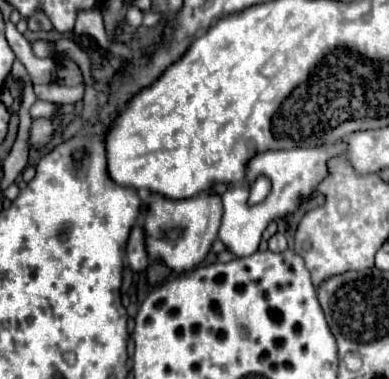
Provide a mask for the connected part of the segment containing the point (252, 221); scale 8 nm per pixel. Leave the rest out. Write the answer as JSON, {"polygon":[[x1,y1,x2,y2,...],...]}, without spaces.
{"polygon":[[345,142,319,146,319,148,291,148,291,150,269,150,263,154,257,154,249,166,247,166,247,180,255,180,257,176,267,176,273,184,271,194,261,202,259,206,247,206,249,188,231,188,227,190,223,198,223,220,219,230,219,240,237,256,249,256,257,250,261,242,261,234,267,228,267,224,275,218,283,218,297,210,299,204,303,204,313,188,321,182,321,178,327,174,327,160,331,156,339,156,347,150]]}

